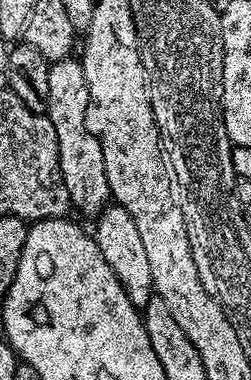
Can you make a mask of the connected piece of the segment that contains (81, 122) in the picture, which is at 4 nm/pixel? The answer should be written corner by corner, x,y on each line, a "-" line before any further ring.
69,58
49,63
48,69
50,98
46,115
54,126
54,134
58,134
58,162
68,202
73,209
81,208
90,218
96,218
110,204
112,191
106,182
106,162
102,158
102,146
98,138
90,134
90,130
86,130
88,87
84,66
79,59

